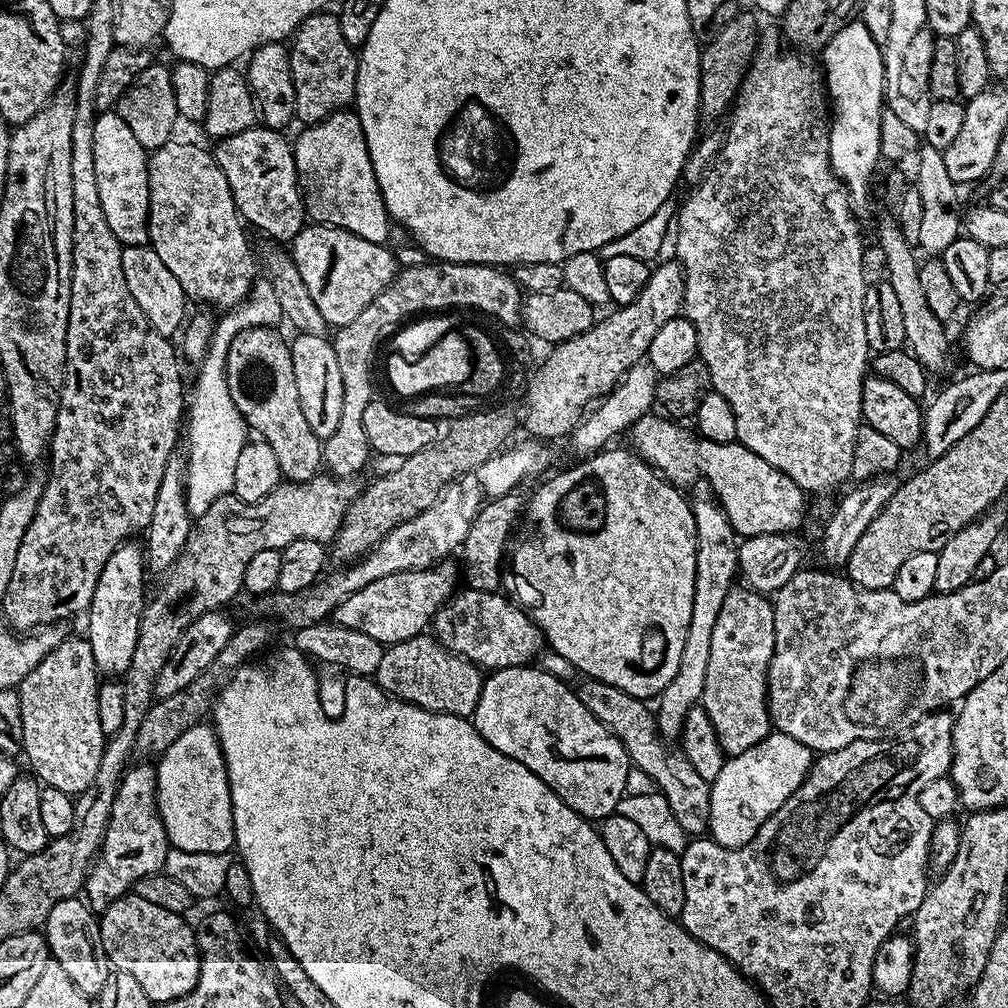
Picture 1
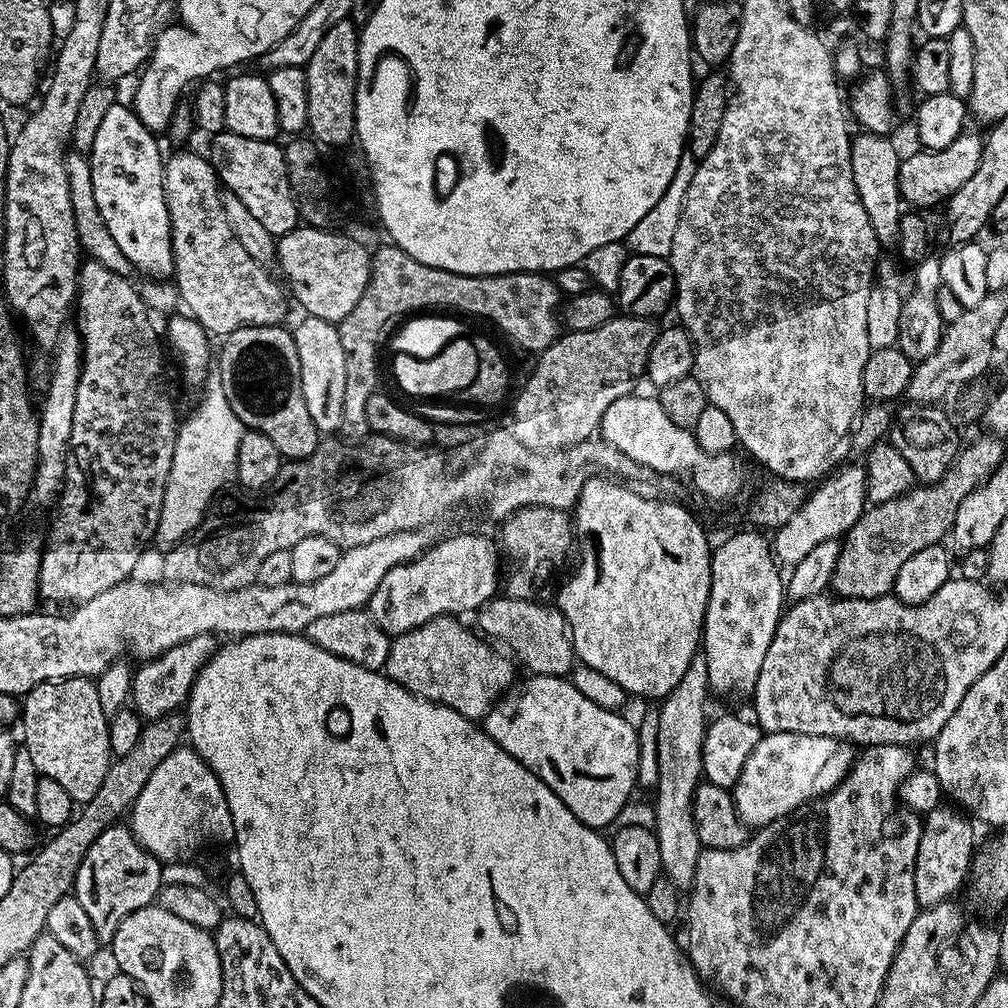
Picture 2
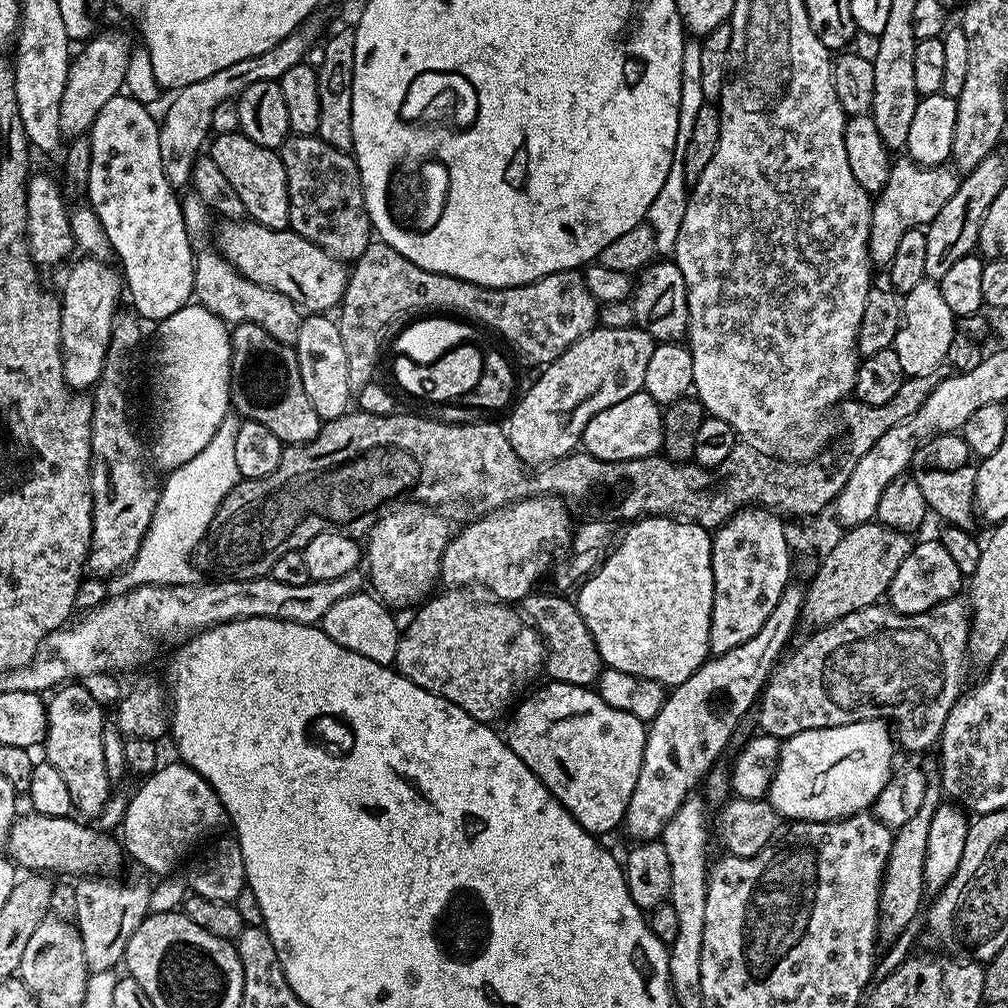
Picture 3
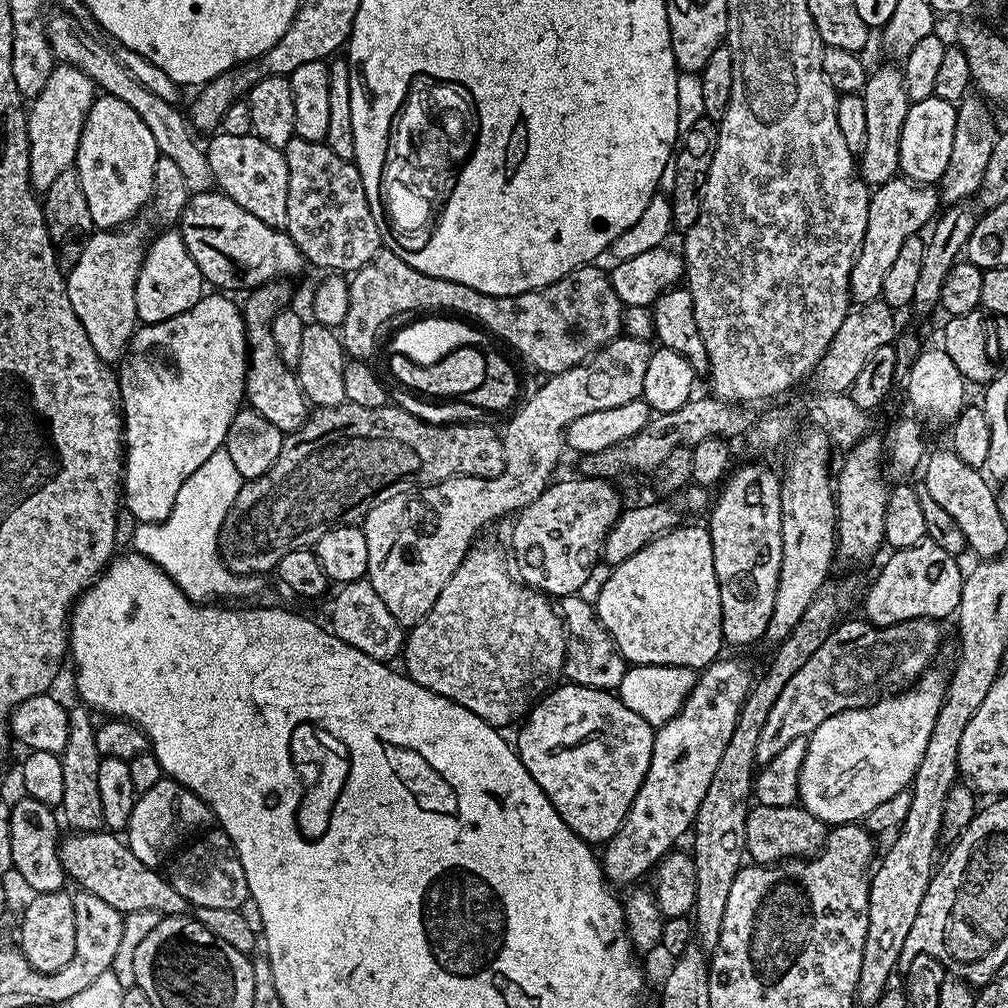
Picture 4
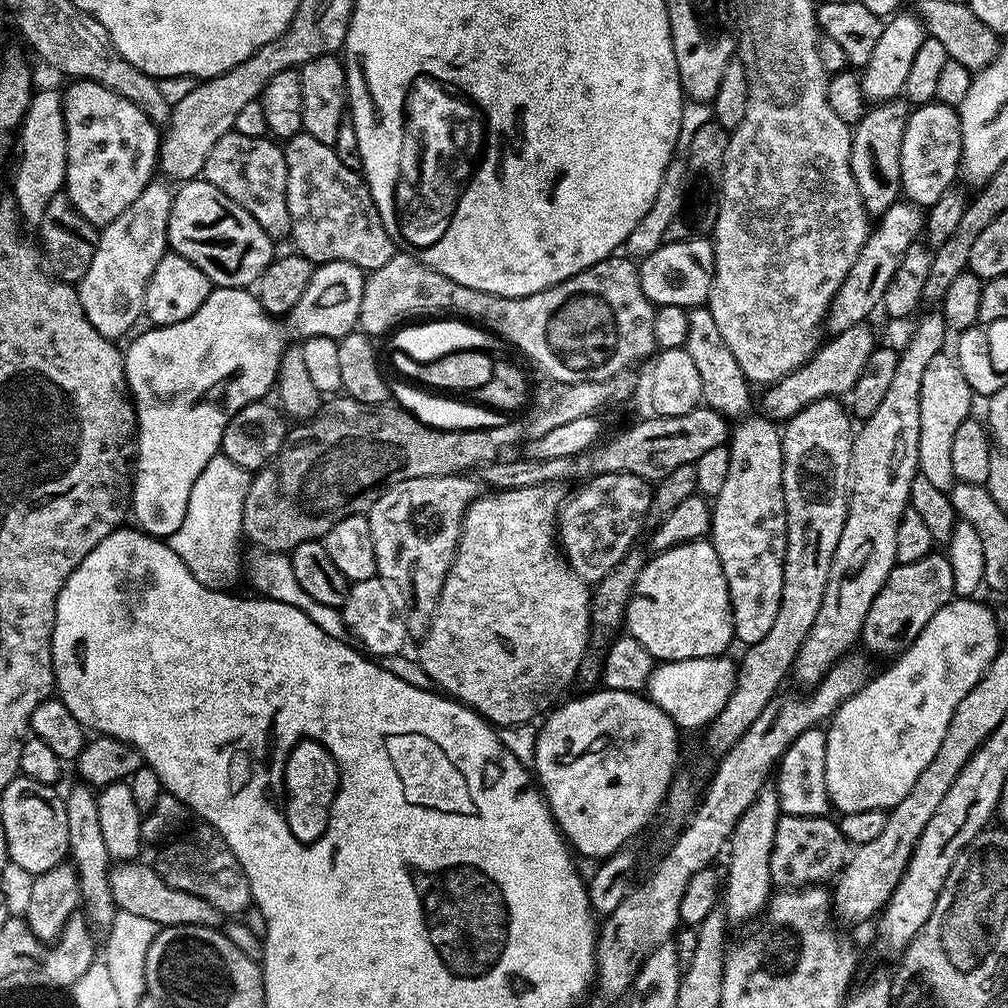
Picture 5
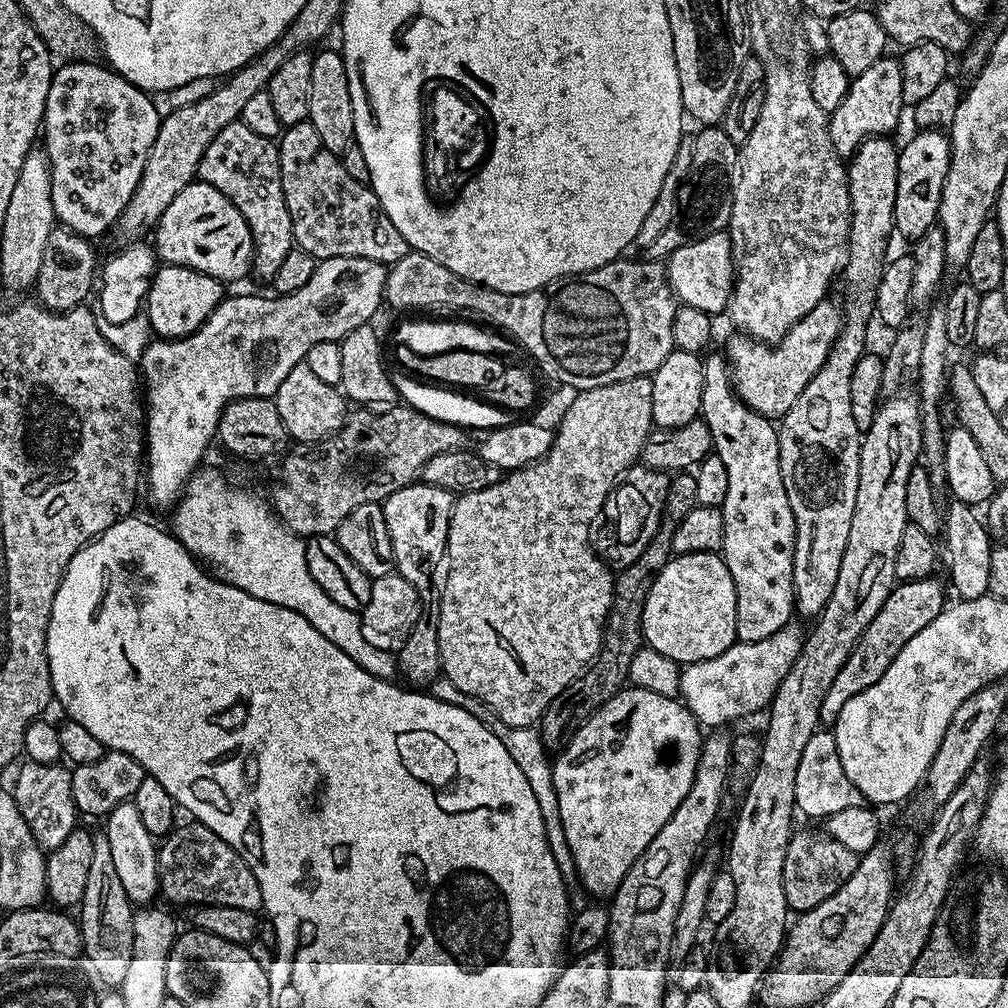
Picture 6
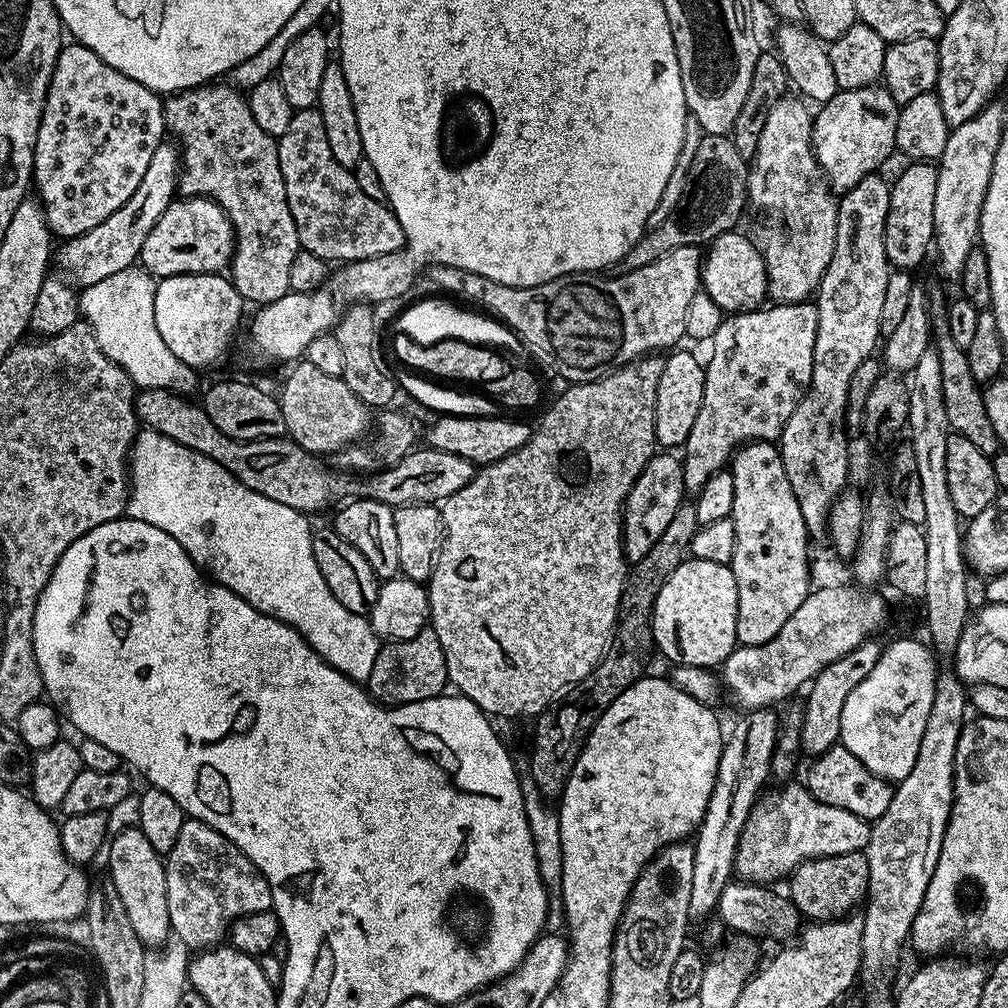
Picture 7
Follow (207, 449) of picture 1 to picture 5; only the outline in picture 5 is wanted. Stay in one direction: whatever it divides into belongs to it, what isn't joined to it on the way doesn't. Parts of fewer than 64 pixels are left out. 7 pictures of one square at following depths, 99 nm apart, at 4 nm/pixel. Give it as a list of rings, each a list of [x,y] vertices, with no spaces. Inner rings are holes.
[[[217,454],[206,462],[206,470],[198,474],[190,490],[186,518],[182,526],[170,537],[174,554],[186,562],[190,574],[208,588],[235,589],[240,580],[240,540],[244,530],[244,503],[252,485],[249,469],[230,462],[230,458]]]

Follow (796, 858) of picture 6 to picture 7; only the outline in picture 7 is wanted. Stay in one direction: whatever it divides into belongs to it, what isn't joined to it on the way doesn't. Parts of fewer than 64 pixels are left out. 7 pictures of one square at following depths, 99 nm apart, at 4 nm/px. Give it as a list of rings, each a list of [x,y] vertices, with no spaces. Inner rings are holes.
[[[851,852],[837,856],[823,856],[817,860],[806,860],[797,866],[790,877],[792,905],[801,917],[812,922],[843,918],[856,910],[856,907],[859,909],[865,903],[869,874],[868,857],[864,852]]]

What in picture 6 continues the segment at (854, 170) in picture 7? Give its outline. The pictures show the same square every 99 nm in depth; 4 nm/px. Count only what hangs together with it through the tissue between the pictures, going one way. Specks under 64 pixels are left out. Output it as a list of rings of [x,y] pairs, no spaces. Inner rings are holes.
[[[894,55],[881,56],[874,66],[862,70],[862,74],[851,77],[846,98],[828,117],[830,138],[836,147],[836,153],[841,158],[851,158],[856,155],[863,140],[871,136],[888,136],[896,128],[900,115],[906,111],[902,98],[902,70],[899,59]]]

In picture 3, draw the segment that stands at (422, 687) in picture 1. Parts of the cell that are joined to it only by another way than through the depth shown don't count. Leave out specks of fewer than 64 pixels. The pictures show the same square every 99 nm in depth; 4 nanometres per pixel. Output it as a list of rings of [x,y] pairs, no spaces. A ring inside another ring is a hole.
[[[434,596],[421,603],[415,609],[416,617],[408,625],[403,625],[395,667],[407,680],[412,680],[435,696],[444,696],[474,719],[492,722],[495,716],[503,714],[508,703],[513,703],[512,695],[542,672],[546,664],[544,642],[539,632],[526,623],[525,617],[517,609],[517,613],[512,609],[515,607],[491,602],[480,604],[477,608],[460,608],[460,600],[456,596]]]

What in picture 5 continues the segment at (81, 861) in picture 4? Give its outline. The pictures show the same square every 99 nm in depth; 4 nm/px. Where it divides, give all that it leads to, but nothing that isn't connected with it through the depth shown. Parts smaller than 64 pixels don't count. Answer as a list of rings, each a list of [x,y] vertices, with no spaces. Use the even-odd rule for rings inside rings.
[[[120,862],[110,872],[110,886],[119,911],[136,914],[141,918],[160,924],[161,928],[170,926],[206,926],[220,928],[222,915],[210,902],[188,894],[184,890],[176,890],[168,886],[155,872],[153,865],[146,862]]]

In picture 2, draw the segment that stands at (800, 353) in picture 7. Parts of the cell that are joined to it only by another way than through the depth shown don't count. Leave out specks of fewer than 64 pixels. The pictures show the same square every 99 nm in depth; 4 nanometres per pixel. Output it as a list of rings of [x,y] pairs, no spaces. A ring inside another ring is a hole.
[[[961,131],[950,146],[935,150],[919,150],[905,155],[900,161],[898,170],[898,186],[900,187],[900,199],[905,205],[916,210],[925,210],[931,204],[947,201],[948,197],[955,194],[958,186],[966,182],[978,170],[978,162],[982,158],[982,146],[984,136],[981,133]]]

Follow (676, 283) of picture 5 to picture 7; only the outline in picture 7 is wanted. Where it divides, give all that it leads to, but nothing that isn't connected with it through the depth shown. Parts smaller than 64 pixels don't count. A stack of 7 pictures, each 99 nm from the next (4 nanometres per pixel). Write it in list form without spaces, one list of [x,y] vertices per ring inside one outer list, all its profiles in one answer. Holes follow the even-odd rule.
[[[740,230],[721,234],[705,253],[701,265],[701,285],[725,313],[754,312],[762,308],[768,298],[768,275],[759,245]]]

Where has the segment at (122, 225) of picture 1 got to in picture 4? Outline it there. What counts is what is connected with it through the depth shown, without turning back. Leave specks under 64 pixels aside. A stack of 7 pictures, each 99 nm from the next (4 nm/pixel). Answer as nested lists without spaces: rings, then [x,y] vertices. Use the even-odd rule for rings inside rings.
[[[97,95],[84,123],[74,165],[93,225],[103,225],[103,220],[124,222],[139,213],[152,199],[154,166],[160,157],[154,134],[138,118],[138,110],[126,106],[122,98]],[[161,231],[151,241],[144,257],[142,274],[136,283],[137,321],[140,324],[157,324],[166,318],[174,318],[190,310],[190,306],[197,304],[205,292],[204,275],[198,270],[194,258],[190,258],[179,231]]]

